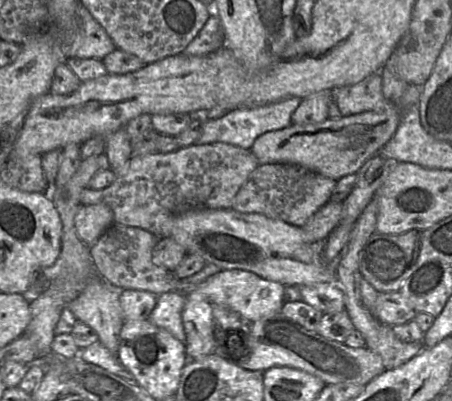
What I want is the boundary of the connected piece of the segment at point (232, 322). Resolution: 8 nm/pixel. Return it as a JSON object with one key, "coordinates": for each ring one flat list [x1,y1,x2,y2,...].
{"coordinates":[[211,303,211,309,217,355,232,363,247,358,245,333,250,329,249,322,222,305]]}

